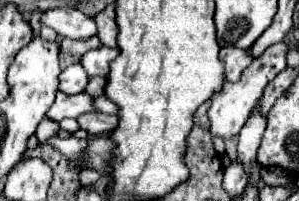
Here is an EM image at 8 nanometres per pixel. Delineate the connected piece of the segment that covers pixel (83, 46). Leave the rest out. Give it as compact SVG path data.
M94 35L86 41L78 41L78 39L62 39L60 41L60 69L66 69L72 63L78 63L82 59L82 55L90 49L102 47L100 39Z

